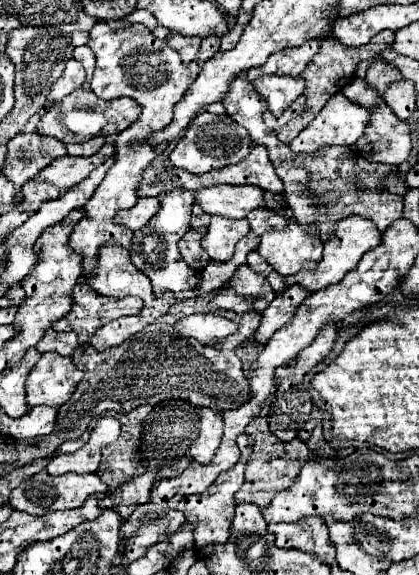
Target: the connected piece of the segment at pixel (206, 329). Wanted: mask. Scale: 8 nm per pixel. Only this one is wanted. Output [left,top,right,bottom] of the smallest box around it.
[175,314,239,346]

